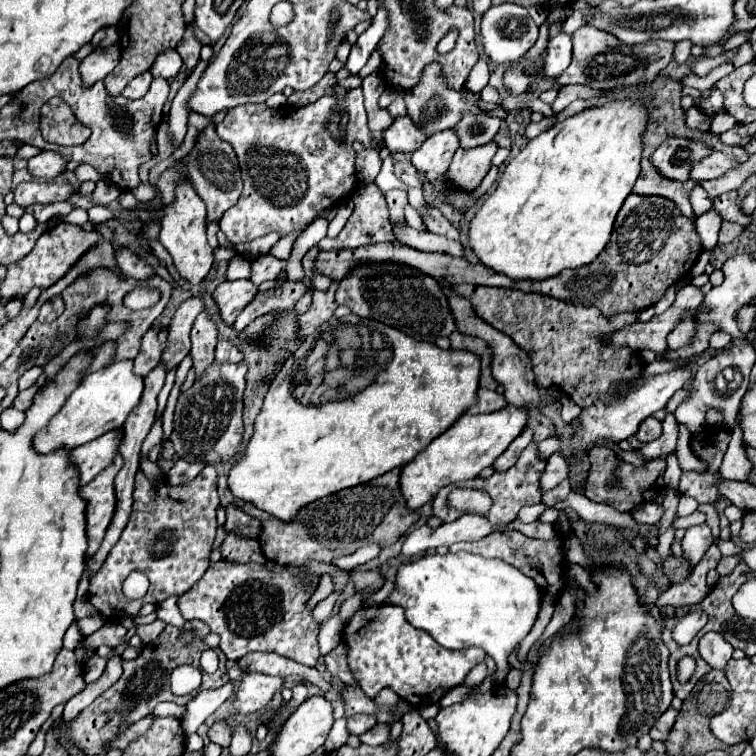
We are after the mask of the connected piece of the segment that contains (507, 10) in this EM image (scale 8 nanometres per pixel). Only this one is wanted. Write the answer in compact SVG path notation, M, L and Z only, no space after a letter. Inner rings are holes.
M504 2L498 6L490 6L484 12L482 22L480 22L480 36L482 36L484 52L494 64L514 64L536 42L538 26L528 16L526 8L512 4L512 2ZM512 18L518 18L526 26L526 36L510 38L510 36L502 34L504 26Z

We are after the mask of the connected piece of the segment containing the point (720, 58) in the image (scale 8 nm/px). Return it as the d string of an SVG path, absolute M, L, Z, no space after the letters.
M737 48L722 53L715 57L707 57L704 59L697 59L693 64L693 72L699 76L706 76L711 70L719 65L733 59L737 55Z

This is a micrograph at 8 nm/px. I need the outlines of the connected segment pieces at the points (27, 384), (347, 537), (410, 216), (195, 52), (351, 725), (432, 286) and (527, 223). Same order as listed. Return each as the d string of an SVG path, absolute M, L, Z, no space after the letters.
M33 367L29 370L27 370L18 380L18 389L19 391L26 390L33 386L39 376L43 373L43 370L41 367Z
M400 468L390 470L366 484L358 484L340 490L336 494L318 498L302 506L294 516L294 520L290 522L278 520L276 516L258 510L250 502L244 504L244 512L260 520L262 524L262 532L258 540L266 558L294 566L302 566L310 560L332 562L334 558L348 556L356 552L360 546L366 546L370 542L380 542L382 546L390 546L418 520L420 516L418 510L412 512L404 504L404 498L398 490L398 476L400 476Z
M408 203L404 209L405 219L409 226L419 230L419 231L427 231L427 227L424 224L422 217L419 213L410 206Z
M188 26L188 28L186 28L184 38L182 38L182 40L180 40L180 44L176 46L178 54L182 56L182 62L184 62L186 70L188 70L188 74L194 70L194 66L196 66L196 64L198 64L198 60L200 60L200 48L202 48L202 44L194 38L192 28Z
M354 714L348 718L348 730L350 734L364 734L366 730L370 730L372 726L376 726L378 720L374 714Z
M374 264L356 270L356 274L340 282L336 302L348 306L360 318L372 318L426 342L434 342L438 336L450 336L458 326L440 282L402 264Z
M624 96L566 118L552 138L550 130L532 138L508 162L496 190L470 222L470 246L480 262L512 280L542 280L564 268L592 262L608 244L614 218L640 174L648 120L650 108L644 104L644 98L632 100Z

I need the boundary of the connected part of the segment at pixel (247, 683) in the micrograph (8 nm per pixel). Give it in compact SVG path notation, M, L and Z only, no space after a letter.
M244 674L238 688L236 698L232 700L232 714L250 714L268 706L274 692L280 690L284 678L266 676L266 674Z

